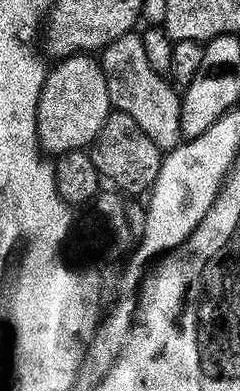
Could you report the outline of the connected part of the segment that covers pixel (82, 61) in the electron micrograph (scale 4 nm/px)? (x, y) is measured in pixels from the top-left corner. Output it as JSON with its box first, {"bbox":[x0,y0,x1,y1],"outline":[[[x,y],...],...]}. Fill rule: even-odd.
{"bbox":[37,53,111,155],"outline":[[[73,53],[60,58],[45,74],[45,82],[37,100],[37,144],[46,154],[60,155],[72,149],[92,146],[111,106],[107,83],[100,60],[88,53]]]}

